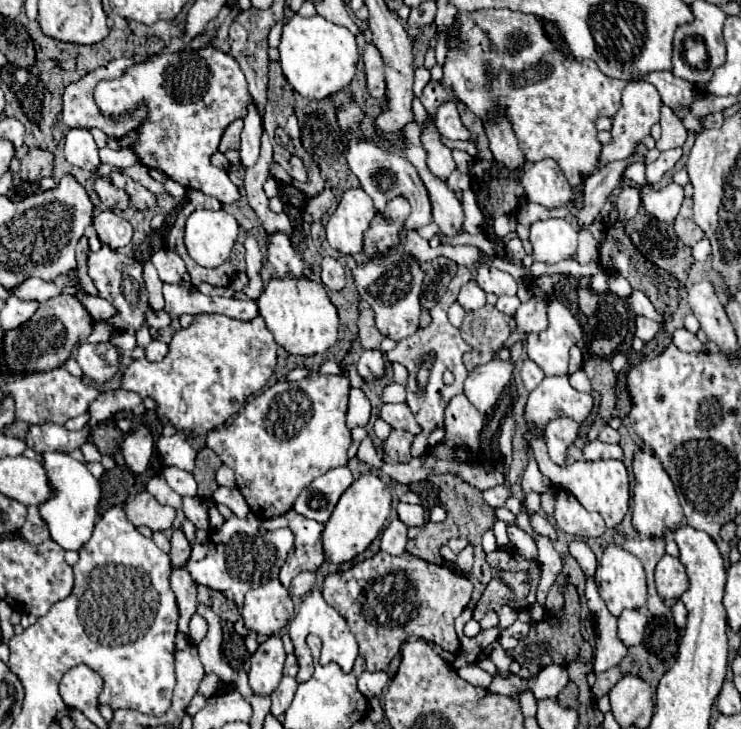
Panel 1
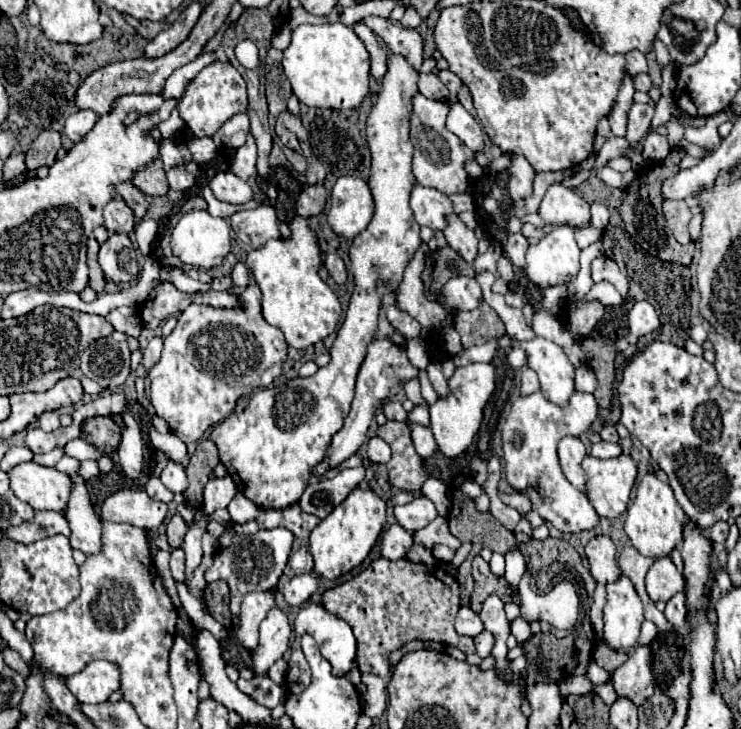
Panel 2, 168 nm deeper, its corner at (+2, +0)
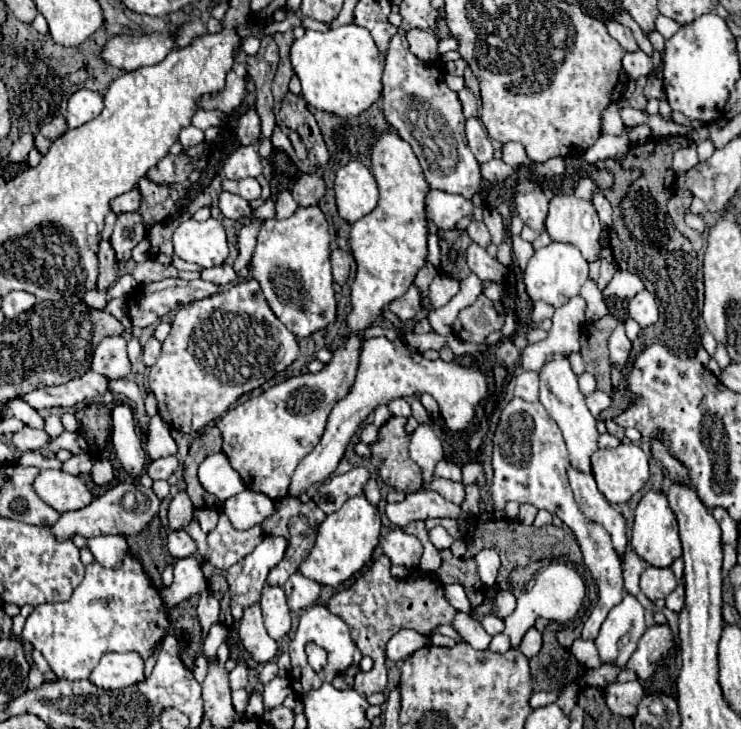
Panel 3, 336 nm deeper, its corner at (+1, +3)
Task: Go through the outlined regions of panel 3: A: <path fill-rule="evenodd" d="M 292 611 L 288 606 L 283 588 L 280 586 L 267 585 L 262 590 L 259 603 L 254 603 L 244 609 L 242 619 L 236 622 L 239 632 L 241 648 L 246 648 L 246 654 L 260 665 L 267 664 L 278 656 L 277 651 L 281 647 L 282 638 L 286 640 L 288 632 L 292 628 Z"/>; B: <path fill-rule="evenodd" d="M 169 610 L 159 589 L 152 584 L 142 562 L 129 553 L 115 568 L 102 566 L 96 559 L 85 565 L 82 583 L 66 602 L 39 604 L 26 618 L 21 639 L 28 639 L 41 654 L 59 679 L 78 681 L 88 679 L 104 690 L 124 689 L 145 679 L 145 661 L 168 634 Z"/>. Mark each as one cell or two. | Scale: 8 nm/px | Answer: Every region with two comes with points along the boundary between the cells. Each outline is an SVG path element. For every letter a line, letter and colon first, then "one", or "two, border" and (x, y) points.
A: two, border (259, 602), (265, 631), (271, 638), (280, 642)
B: two, border (145, 660), (135, 651), (110, 651), (97, 662), (86, 678)

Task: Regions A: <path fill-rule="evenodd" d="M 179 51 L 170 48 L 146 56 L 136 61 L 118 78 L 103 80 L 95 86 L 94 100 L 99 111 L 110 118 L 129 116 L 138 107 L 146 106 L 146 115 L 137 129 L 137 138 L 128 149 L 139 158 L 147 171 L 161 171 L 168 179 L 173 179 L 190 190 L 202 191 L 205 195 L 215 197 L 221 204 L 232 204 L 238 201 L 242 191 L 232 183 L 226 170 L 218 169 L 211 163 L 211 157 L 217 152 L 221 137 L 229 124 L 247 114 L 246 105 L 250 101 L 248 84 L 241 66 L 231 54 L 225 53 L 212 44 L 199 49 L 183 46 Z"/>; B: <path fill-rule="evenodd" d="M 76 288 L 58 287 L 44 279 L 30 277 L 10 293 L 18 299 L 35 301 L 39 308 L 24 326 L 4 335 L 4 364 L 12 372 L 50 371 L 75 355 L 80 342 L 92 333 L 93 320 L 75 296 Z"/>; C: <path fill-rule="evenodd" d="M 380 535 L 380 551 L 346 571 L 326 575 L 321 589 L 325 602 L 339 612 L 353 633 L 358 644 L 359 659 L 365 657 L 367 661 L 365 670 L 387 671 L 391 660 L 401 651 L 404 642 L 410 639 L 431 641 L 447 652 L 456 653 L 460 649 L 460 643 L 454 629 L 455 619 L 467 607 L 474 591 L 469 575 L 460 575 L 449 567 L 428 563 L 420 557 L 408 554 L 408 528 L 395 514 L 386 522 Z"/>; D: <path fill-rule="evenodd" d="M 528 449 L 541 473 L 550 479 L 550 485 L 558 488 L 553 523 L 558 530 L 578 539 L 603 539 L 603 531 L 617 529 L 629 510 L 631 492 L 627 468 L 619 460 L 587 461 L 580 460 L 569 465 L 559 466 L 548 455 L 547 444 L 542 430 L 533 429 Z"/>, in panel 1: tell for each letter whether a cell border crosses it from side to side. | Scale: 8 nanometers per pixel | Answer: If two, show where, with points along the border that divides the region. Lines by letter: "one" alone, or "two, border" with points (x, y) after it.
A: one
B: two, border (73, 296), (62, 291), (39, 303)
C: two, border (405, 549), (398, 555), (392, 555), (384, 550), (380, 550)
D: two, border (559, 489), (565, 488), (588, 510), (595, 511), (608, 529)

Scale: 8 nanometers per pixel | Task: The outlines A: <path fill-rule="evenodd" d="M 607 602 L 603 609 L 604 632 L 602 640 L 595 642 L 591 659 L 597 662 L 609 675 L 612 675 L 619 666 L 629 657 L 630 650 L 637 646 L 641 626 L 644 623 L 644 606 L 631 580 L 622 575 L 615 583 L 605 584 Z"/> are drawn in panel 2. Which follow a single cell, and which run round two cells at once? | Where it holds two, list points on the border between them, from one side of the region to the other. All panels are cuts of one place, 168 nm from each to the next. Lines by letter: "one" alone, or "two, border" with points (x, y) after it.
A: two, border (602, 640), (613, 650), (623, 650), (628, 653)

